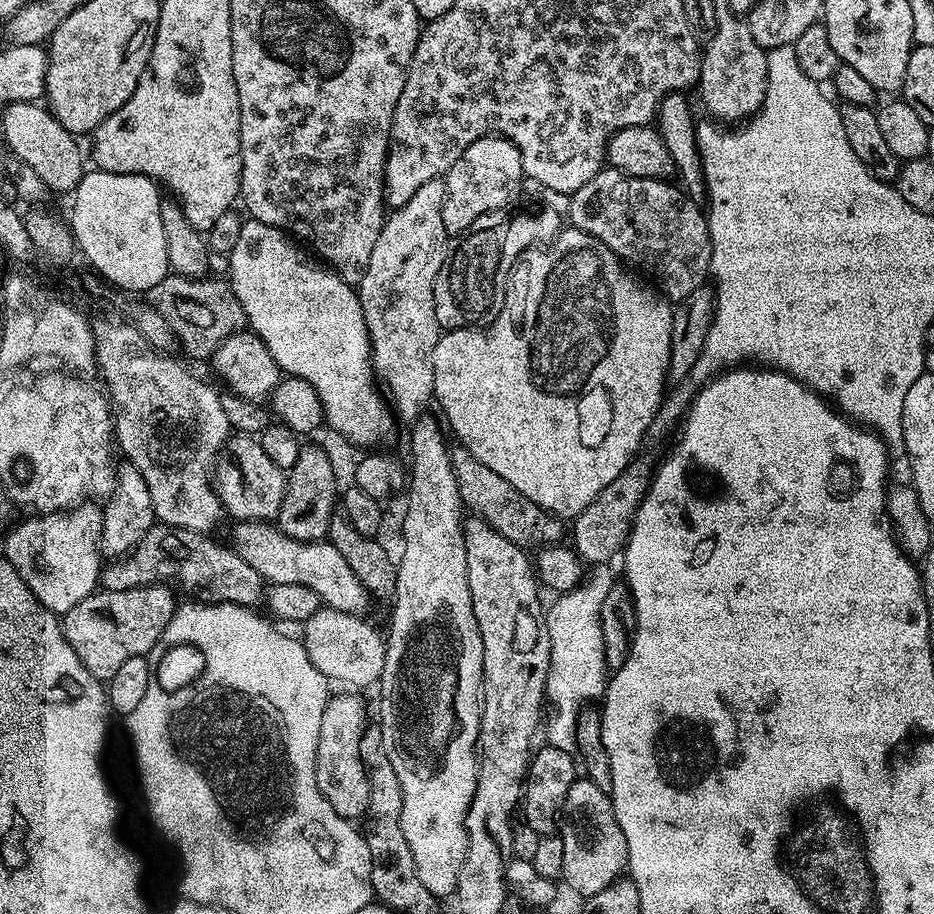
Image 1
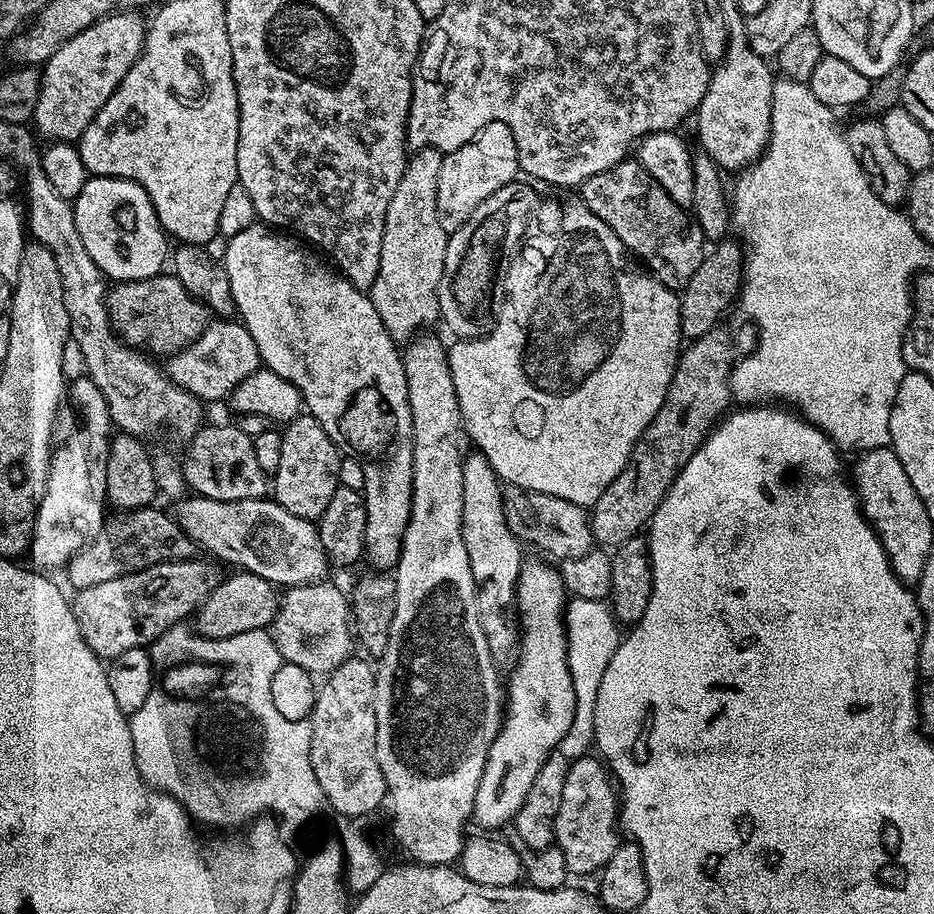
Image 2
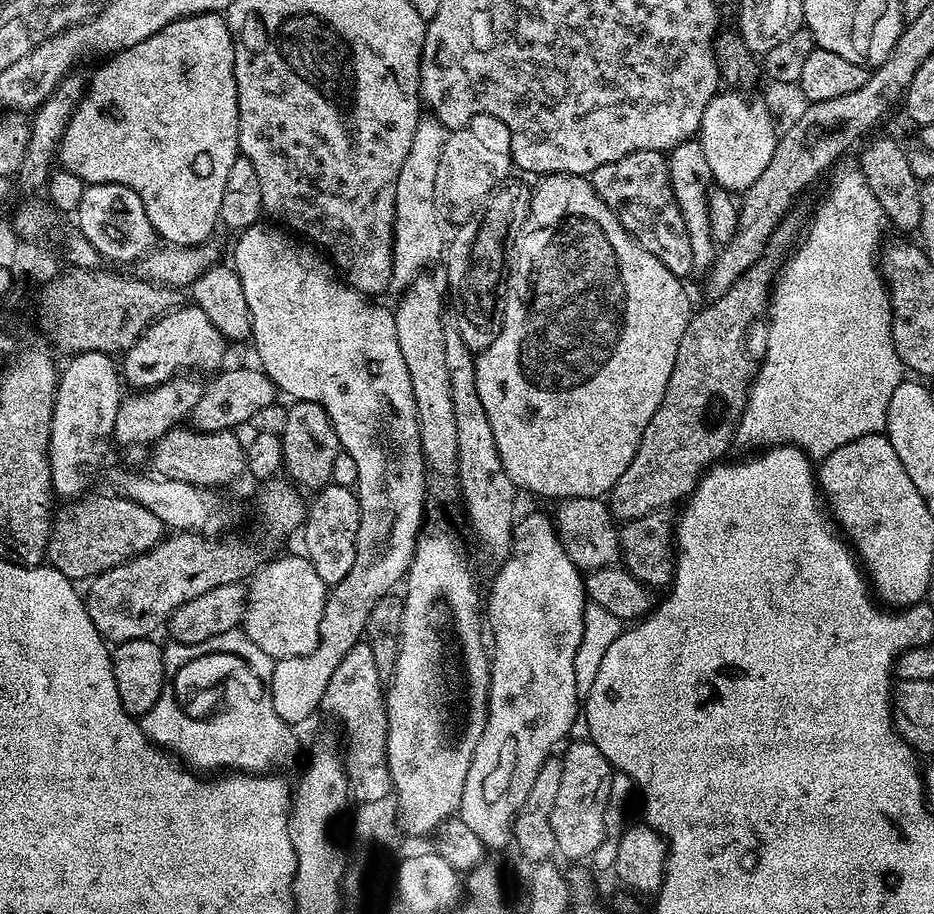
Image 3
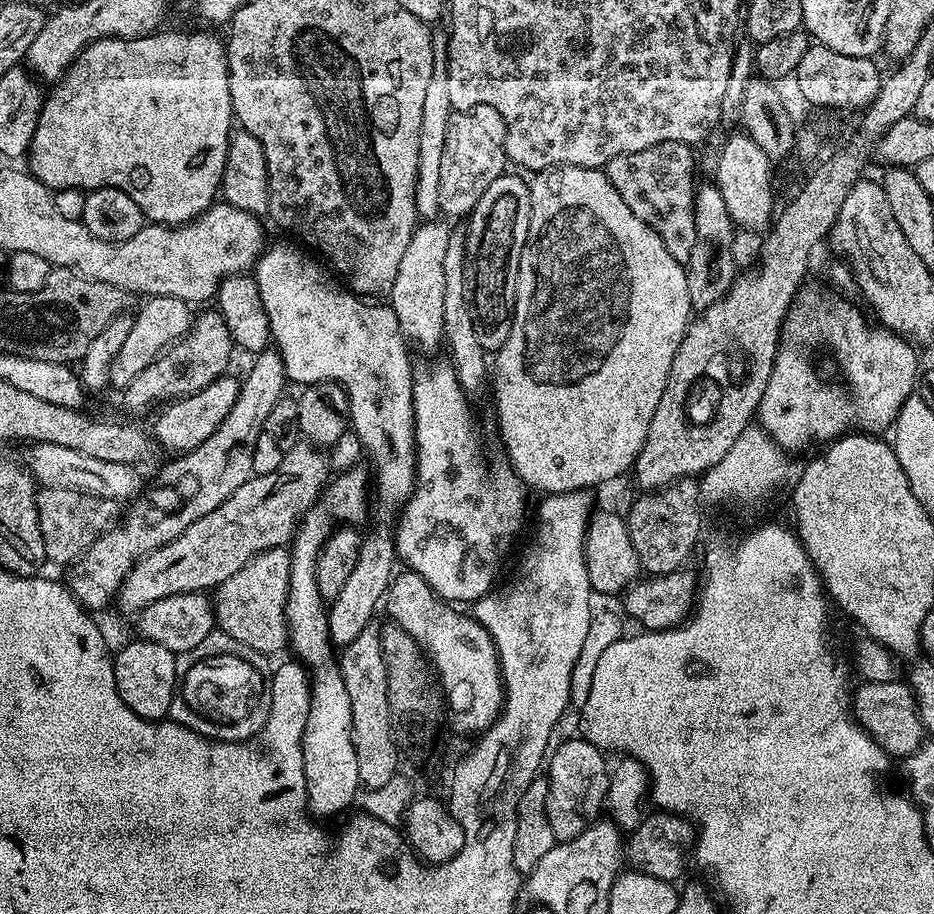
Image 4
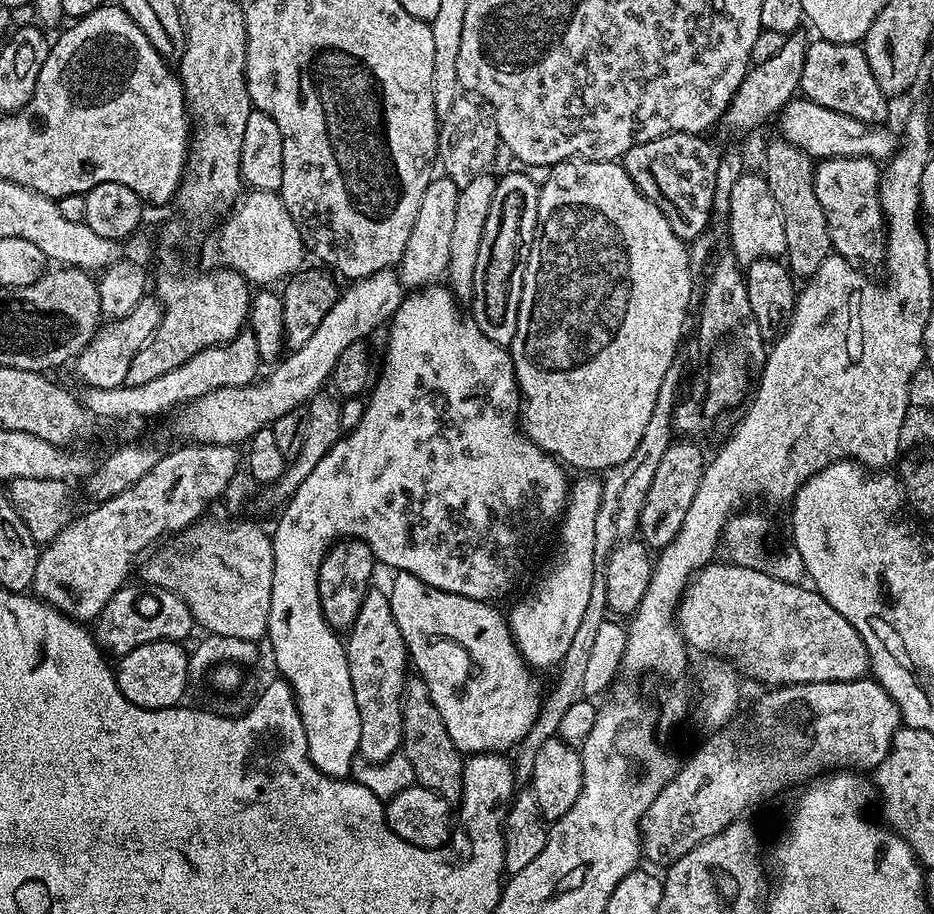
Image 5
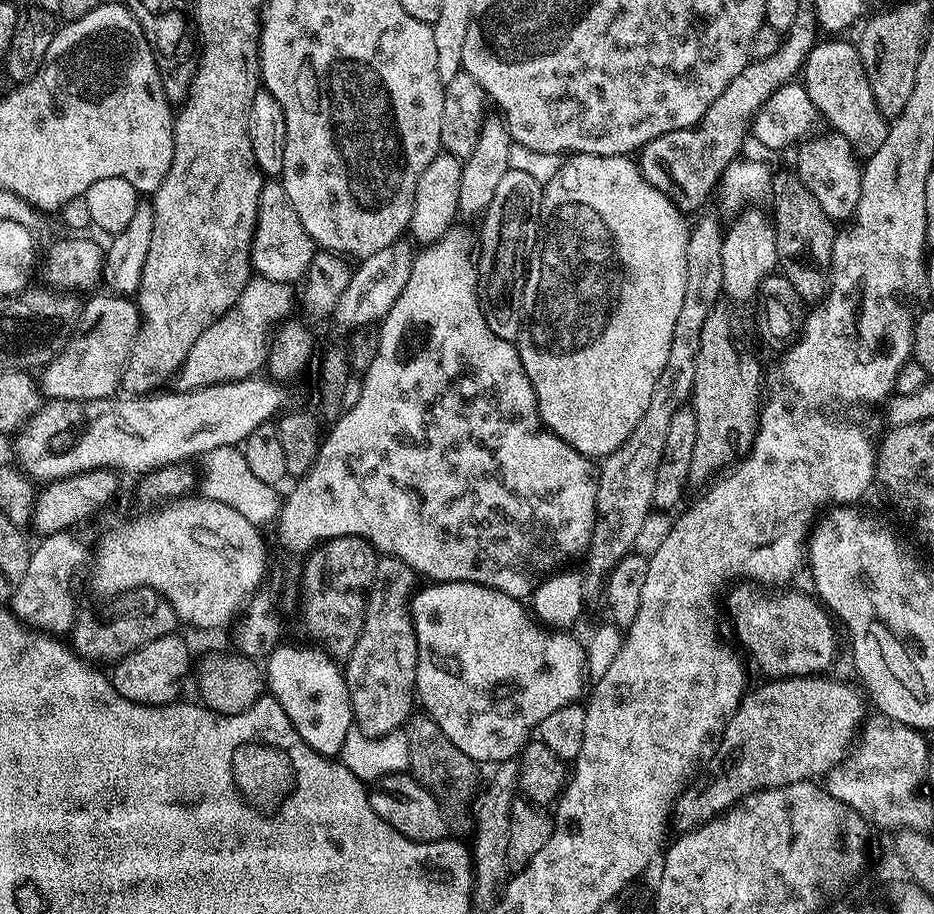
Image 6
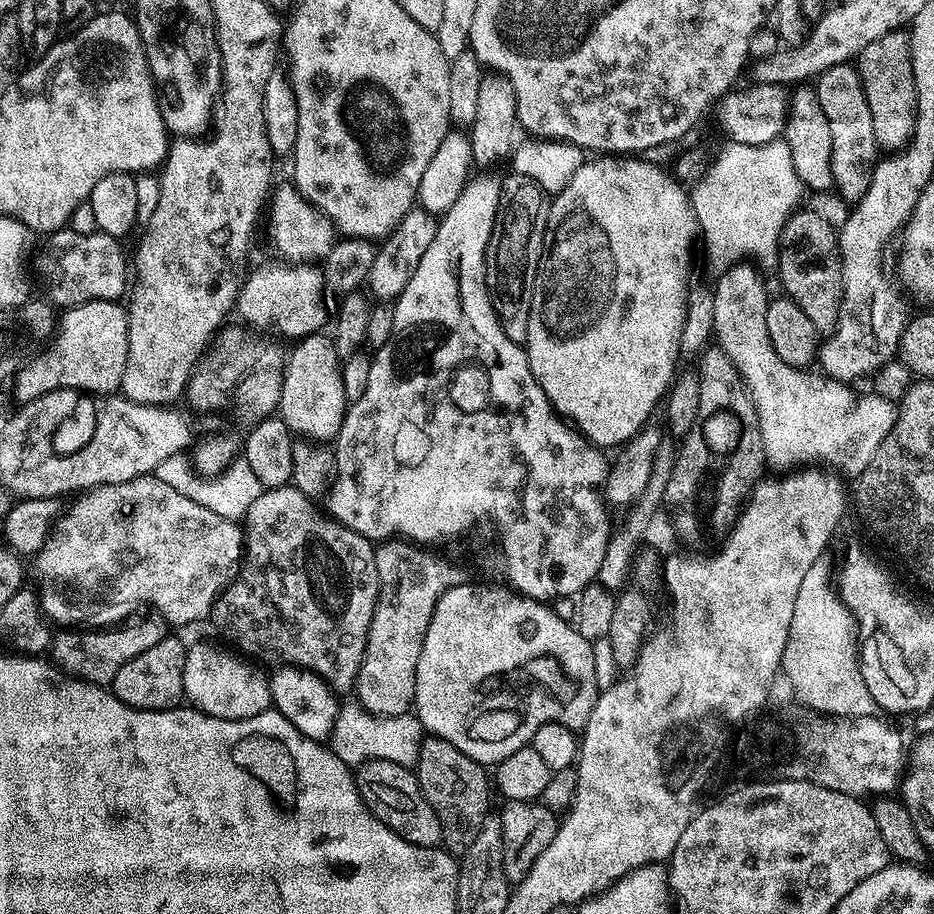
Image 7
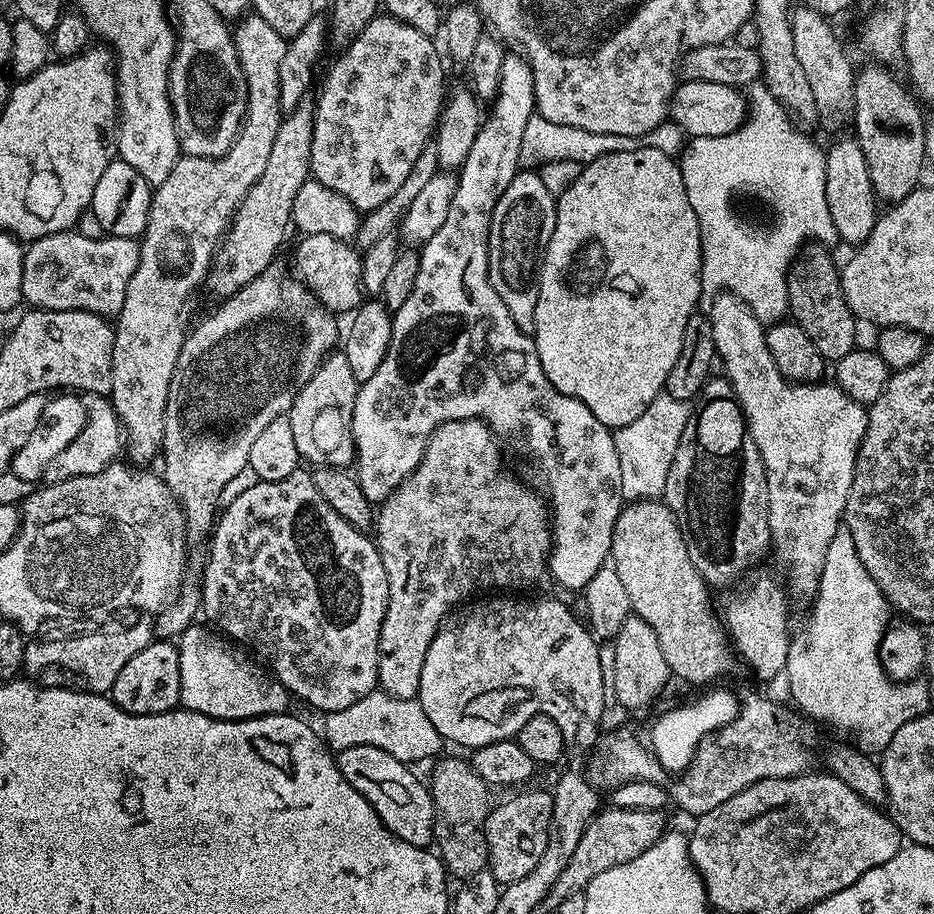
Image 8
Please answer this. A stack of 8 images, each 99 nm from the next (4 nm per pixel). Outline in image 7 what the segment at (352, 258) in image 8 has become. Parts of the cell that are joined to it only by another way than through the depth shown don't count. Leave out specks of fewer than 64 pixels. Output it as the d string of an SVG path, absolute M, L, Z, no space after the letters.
M268 260L245 275L240 294L234 305L235 315L262 328L277 328L291 338L303 338L319 333L324 323L329 323L330 308L324 301L326 279L323 271L312 262L285 262Z

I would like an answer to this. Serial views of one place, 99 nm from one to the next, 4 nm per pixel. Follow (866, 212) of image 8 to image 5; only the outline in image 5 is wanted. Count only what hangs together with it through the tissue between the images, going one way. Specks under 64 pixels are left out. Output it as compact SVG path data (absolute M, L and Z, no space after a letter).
M819 38L813 39L806 50L806 64L802 66L800 92L826 110L838 110L866 124L884 124L888 116L889 97L874 82L870 62L866 62L860 44L839 44Z

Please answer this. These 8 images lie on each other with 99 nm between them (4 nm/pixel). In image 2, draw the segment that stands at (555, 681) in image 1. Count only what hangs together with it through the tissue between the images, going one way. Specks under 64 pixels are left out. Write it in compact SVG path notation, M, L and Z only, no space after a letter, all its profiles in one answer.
M572 598L564 610L564 629L568 634L568 665L574 682L574 722L566 738L562 738L558 751L569 762L578 756L589 755L594 744L594 702L598 702L598 686L606 675L606 666L614 658L622 639L622 628L611 607L605 601L590 598Z

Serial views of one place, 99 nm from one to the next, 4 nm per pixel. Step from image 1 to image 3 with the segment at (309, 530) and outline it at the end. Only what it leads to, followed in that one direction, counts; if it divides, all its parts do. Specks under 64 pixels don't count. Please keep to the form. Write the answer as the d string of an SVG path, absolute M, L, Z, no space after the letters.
M297 400L288 408L286 430L279 436L284 451L283 471L290 477L291 483L301 489L319 490L332 483L334 458L342 451L338 434L320 404Z

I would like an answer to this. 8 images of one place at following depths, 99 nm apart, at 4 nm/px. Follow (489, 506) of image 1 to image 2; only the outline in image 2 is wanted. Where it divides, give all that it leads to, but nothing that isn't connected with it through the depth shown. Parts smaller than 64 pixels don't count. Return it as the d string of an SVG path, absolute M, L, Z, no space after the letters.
M505 487L504 509L506 526L525 545L533 544L545 552L545 557L553 561L582 558L582 554L591 552L594 547L592 539L592 521L585 505L566 502L566 498L554 498L550 494L528 492L524 488Z

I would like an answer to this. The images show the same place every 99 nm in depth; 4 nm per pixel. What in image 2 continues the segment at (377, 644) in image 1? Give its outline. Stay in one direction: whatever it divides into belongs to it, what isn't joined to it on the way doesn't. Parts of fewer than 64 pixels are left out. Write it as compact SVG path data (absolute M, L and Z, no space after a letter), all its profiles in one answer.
M328 583L289 587L270 625L270 635L278 646L281 661L313 674L330 673L353 655L354 625L350 619L349 597L345 589L343 592L338 585Z

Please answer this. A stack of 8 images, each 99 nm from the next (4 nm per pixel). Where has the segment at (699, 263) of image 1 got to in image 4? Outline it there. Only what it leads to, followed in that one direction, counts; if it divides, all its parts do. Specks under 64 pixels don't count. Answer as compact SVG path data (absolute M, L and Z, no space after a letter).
M658 142L658 146L646 146L646 150L634 150L630 154L618 154L618 158L610 158L602 171L610 178L614 190L622 194L622 202L638 214L655 230L658 238L670 250L670 254L679 264L687 265L690 253L694 251L694 198L696 197L696 156L693 145L682 142Z

